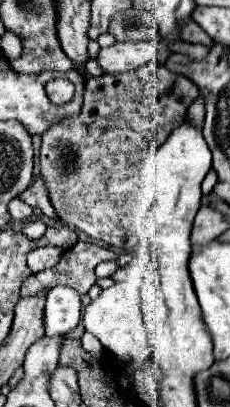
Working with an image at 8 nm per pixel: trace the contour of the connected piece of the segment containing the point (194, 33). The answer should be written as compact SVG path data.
M187 21L187 25L183 25L181 29L183 33L183 41L189 41L189 43L203 43L205 47L213 47L213 39L203 31L199 29L199 25L195 25L195 21Z

